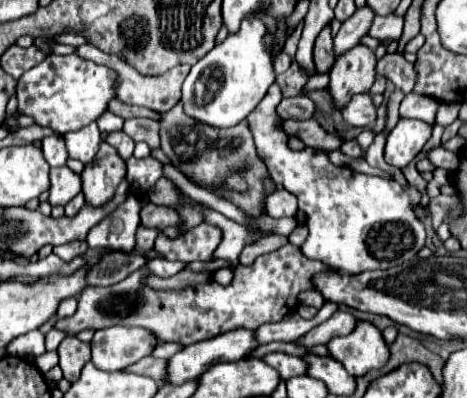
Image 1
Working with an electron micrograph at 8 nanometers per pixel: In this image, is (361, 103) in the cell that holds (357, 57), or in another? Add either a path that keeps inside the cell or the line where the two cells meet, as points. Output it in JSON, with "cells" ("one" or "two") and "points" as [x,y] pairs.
{"cells":"two","points":[[341,112],[350,103],[352,96],[355,96],[356,94],[368,93]]}

